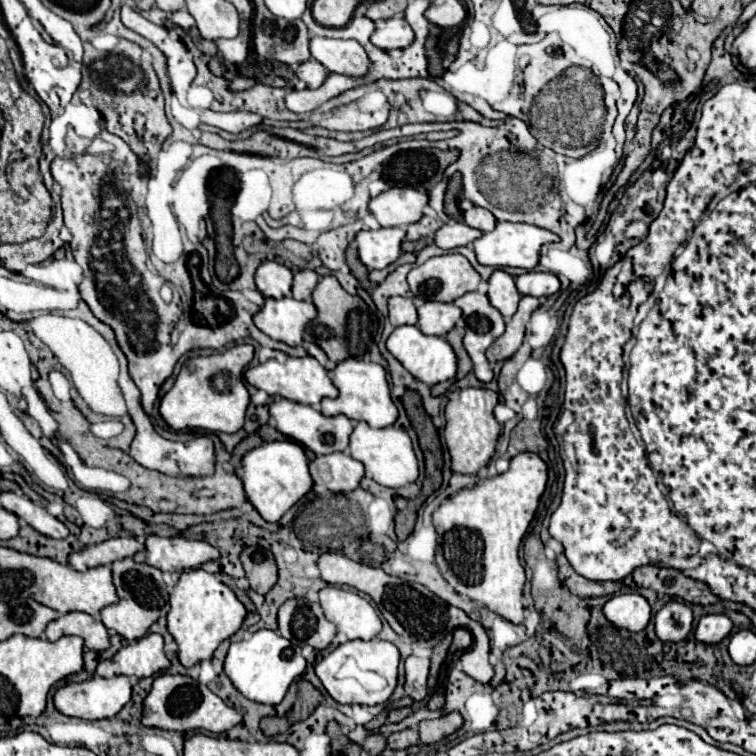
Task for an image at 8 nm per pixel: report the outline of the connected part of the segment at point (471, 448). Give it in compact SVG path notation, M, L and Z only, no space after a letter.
M464 388L456 398L447 403L444 414L446 419L446 445L452 456L452 472L474 474L486 466L494 454L500 424L496 422L492 410L498 404L498 394L486 388Z

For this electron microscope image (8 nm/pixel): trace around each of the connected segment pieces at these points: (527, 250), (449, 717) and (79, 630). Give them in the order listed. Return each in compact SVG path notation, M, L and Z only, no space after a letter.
M498 222L492 232L482 234L478 240L472 242L472 248L476 252L476 258L484 266L494 266L494 268L524 268L532 270L538 264L540 258L540 246L548 242L556 242L558 236L550 230L530 226L530 224L512 224L512 222Z
M450 712L438 720L422 720L418 724L418 730L420 730L420 740L424 744L434 744L438 740L442 740L444 736L456 732L460 726L462 726L462 716L460 712Z
M68 612L46 626L46 638L58 640L62 636L80 636L90 650L108 650L110 638L106 626L86 612Z

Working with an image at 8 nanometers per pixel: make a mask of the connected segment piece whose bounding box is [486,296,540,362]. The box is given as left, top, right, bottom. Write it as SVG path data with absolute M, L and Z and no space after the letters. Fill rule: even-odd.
M524 296L520 300L518 312L512 316L512 320L506 324L506 332L488 348L486 358L490 362L498 362L498 360L508 360L510 356L514 356L514 352L520 348L522 338L524 338L524 330L526 324L530 320L530 314L540 306L538 298L534 296Z

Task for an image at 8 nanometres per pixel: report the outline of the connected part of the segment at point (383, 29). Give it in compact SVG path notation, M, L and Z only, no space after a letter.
M392 16L390 20L376 22L376 30L370 36L370 42L380 50L406 48L414 42L414 32L406 24L404 16Z

